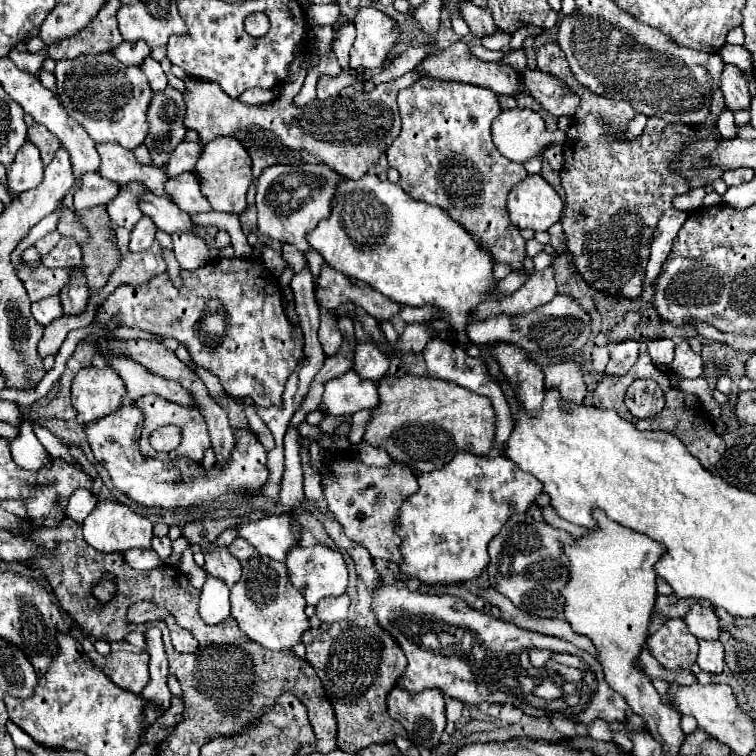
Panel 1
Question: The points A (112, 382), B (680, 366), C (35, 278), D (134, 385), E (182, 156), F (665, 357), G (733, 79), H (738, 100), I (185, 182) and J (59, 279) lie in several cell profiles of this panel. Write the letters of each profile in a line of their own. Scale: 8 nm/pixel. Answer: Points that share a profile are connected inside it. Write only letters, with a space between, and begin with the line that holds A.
A
B
C J
D
E
F
G H
I

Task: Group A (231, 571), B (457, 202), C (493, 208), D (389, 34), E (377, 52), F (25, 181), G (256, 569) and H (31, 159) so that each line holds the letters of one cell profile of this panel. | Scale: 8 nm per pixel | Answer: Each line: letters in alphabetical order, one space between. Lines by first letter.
A
B C
D E
F H
G

